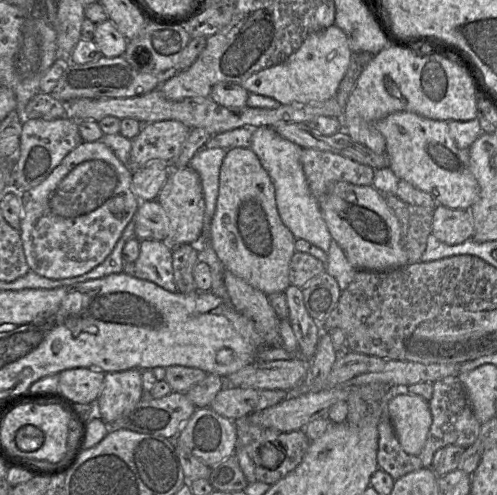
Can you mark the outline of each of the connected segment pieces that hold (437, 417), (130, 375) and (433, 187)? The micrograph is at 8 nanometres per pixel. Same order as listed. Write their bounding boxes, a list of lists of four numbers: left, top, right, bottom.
[[418,376,481,468],[95,370,144,424],[375,112,479,210]]

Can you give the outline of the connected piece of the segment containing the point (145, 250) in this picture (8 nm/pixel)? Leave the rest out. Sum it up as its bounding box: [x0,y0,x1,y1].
[123,240,178,292]

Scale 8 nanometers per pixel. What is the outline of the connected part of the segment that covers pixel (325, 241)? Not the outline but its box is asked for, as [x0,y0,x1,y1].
[250,127,332,254]

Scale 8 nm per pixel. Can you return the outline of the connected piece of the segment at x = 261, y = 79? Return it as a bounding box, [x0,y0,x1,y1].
[240,24,351,105]

